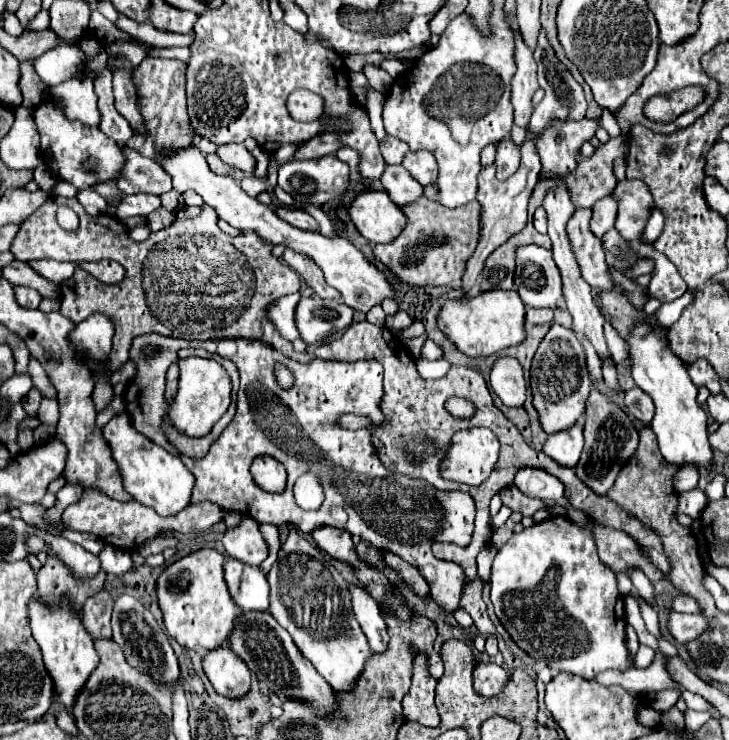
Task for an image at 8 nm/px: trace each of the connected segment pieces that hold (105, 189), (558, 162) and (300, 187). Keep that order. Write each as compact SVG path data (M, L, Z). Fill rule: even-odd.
M98 182L92 186L92 190L96 190L105 200L113 200L113 205L108 207L108 213L114 216L122 199L122 192L116 188L116 184L114 182Z
M598 120L556 122L550 124L540 136L536 136L536 150L542 156L542 170L546 174L568 174L576 168L576 154L580 146L594 136Z
M324 156L320 160L292 160L280 166L278 186L302 204L324 204L346 192L348 164L340 162L336 156Z

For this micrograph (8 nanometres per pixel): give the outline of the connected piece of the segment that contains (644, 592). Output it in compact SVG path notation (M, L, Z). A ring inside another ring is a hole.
M636 570L636 572L630 572L630 580L632 580L632 584L634 584L636 596L640 596L644 602L648 602L650 606L656 608L656 594L654 594L654 588L652 588L652 584L648 582L648 578L646 578L640 570Z

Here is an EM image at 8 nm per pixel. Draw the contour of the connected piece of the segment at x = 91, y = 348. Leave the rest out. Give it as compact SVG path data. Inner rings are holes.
M94 314L88 320L80 322L72 332L72 342L76 344L76 354L80 358L106 358L112 348L114 324L104 314Z

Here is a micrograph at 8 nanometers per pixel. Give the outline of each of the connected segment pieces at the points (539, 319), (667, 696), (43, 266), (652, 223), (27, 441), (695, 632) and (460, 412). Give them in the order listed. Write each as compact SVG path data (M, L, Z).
M528 308L526 310L526 324L528 326L546 324L546 322L552 322L552 318L554 318L552 308Z
M662 690L656 694L656 708L668 710L680 700L680 690Z
M42 258L42 260L32 260L32 262L28 262L30 264L30 268L34 270L34 272L38 272L40 276L44 276L46 280L54 280L54 284L60 284L60 282L64 282L66 278L70 278L72 274L74 274L74 264L70 264L70 262L56 262L56 260L52 260L52 258Z
M654 206L654 208L650 210L650 220L648 220L646 228L644 228L642 240L644 240L646 244L654 244L656 238L662 234L662 230L664 230L664 214Z
M29 428L19 430L17 441L22 451L28 451L34 443L33 430Z
M672 612L670 614L670 620L668 620L668 630L676 638L676 642L682 642L682 644L688 642L688 640L694 640L696 636L700 636L708 628L710 628L708 618L696 616L696 614Z
M455 396L446 400L444 408L446 408L454 418L458 418L458 420L468 420L468 418L472 418L474 412L476 412L476 408L474 408L474 404L472 404L470 400Z

